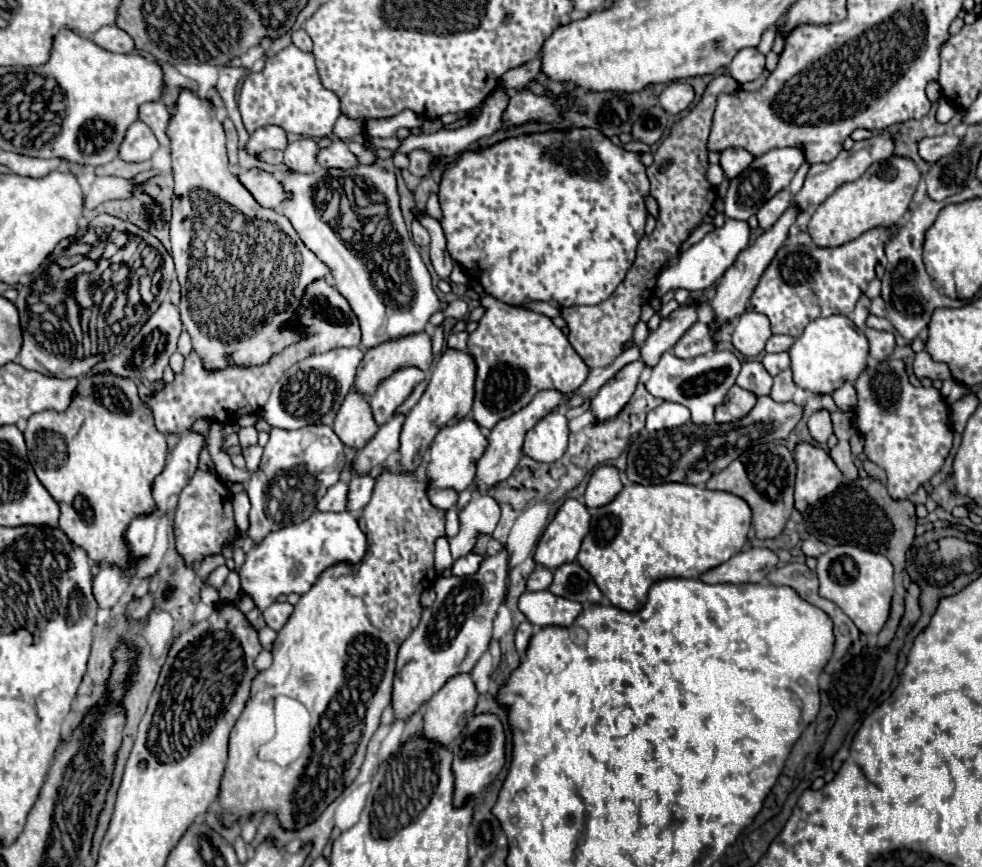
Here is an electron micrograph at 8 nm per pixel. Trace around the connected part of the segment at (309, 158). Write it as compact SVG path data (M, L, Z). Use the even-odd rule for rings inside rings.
M311 138L295 140L283 150L283 164L291 172L315 172L319 168L319 164L315 164L317 150L319 146Z

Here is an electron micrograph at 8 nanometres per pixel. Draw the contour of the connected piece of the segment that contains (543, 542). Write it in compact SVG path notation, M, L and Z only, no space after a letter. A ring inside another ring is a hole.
M567 498L545 528L537 544L535 562L551 570L573 562L585 534L589 532L589 518L589 510L583 502Z

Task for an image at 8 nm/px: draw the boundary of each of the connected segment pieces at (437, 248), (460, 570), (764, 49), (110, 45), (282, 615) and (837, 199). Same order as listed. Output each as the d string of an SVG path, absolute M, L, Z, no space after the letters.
M429 214L425 216L415 216L429 232L431 236L431 262L433 262L433 268L435 272L439 274L439 278L449 278L451 270L453 270L453 258L449 256L447 252L447 240L445 240L445 234L441 230L441 224L437 220L433 220Z
M469 552L467 556L463 556L463 558L459 558L459 560L453 562L451 574L453 576L471 576L471 574L475 574L479 570L481 560L483 560L483 556Z
M769 28L769 30L761 36L761 42L759 42L759 46L757 46L757 50L759 50L761 54L767 54L767 52L773 48L775 34L777 34L777 30L775 30L775 28Z
M103 26L95 32L95 44L109 50L109 52L123 52L129 54L135 50L135 44L127 32L117 26Z
M275 602L275 604L271 604L269 608L263 610L263 616L265 616L265 622L267 622L269 628L281 630L285 626L285 622L289 620L291 612L293 612L293 606L289 602L285 602L285 604Z
M891 156L887 158L887 162L873 164L861 178L853 182L845 182L825 202L821 202L815 208L809 220L811 240L823 248L841 246L875 226L895 224L909 208L909 202L915 194L919 180L921 180L921 172L911 158Z

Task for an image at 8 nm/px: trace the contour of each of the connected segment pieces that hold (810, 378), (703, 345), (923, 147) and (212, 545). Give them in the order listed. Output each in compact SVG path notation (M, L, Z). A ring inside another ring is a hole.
M841 314L817 318L809 322L805 332L795 338L795 344L789 348L793 380L797 386L811 390L815 394L831 394L841 388L845 382L855 382L859 372L867 366L869 342L865 334L855 328L855 324Z
M695 322L683 336L681 340L675 344L673 354L679 358L695 358L701 354L709 354L717 348L717 342L713 338L713 330L711 324L703 324L703 322Z
M935 136L935 138L925 138L919 144L919 154L927 162L937 162L943 156L949 156L951 152L957 150L961 144L959 136Z
M197 470L189 484L181 490L175 518L173 518L173 534L175 548L187 566L203 562L203 558L211 554L221 554L225 544L231 544L237 536L237 526L233 518L233 508L225 508L231 502L231 492L225 482L207 470Z

